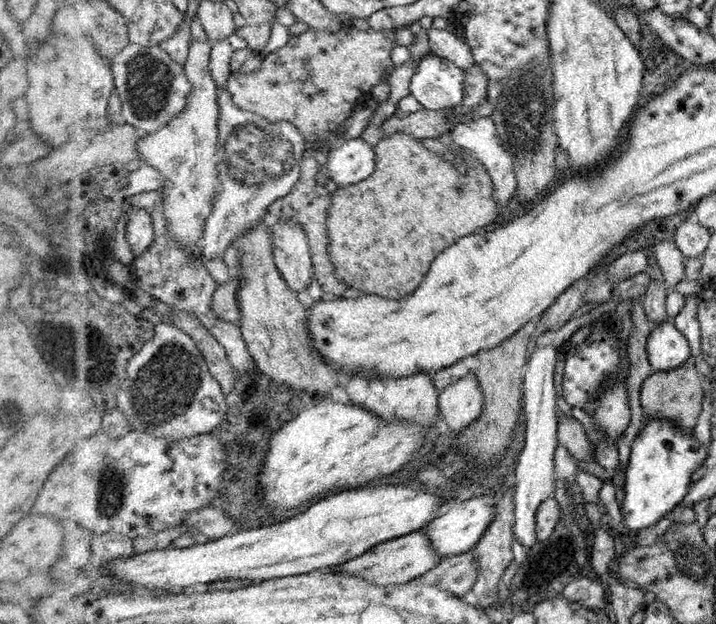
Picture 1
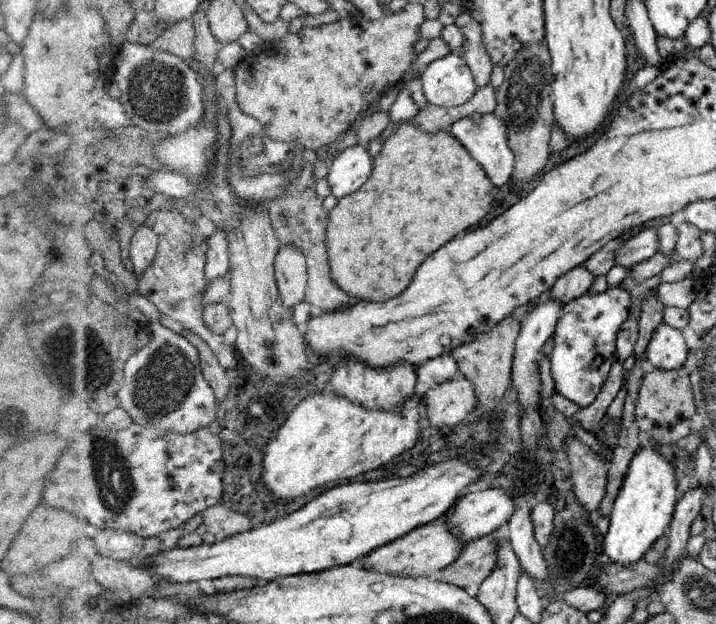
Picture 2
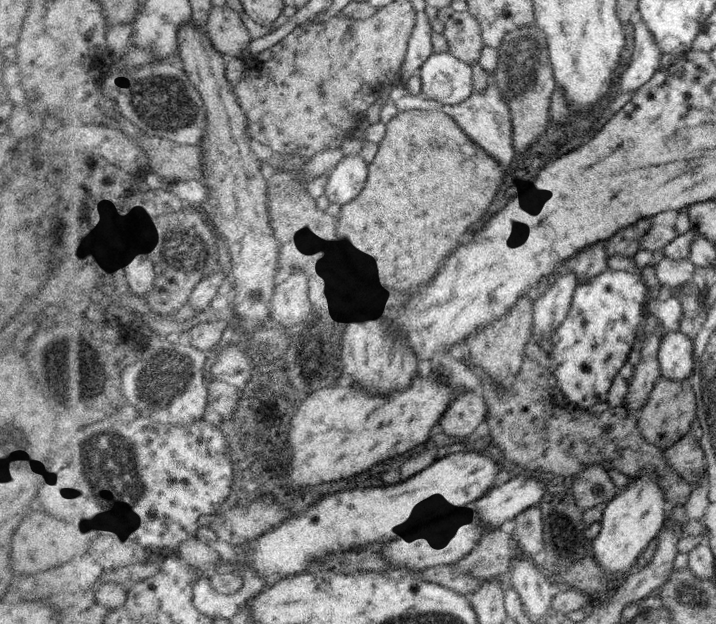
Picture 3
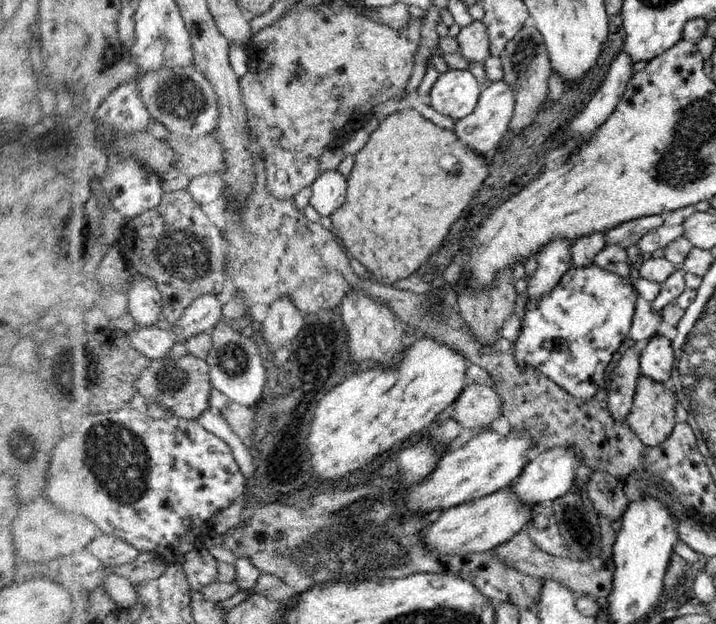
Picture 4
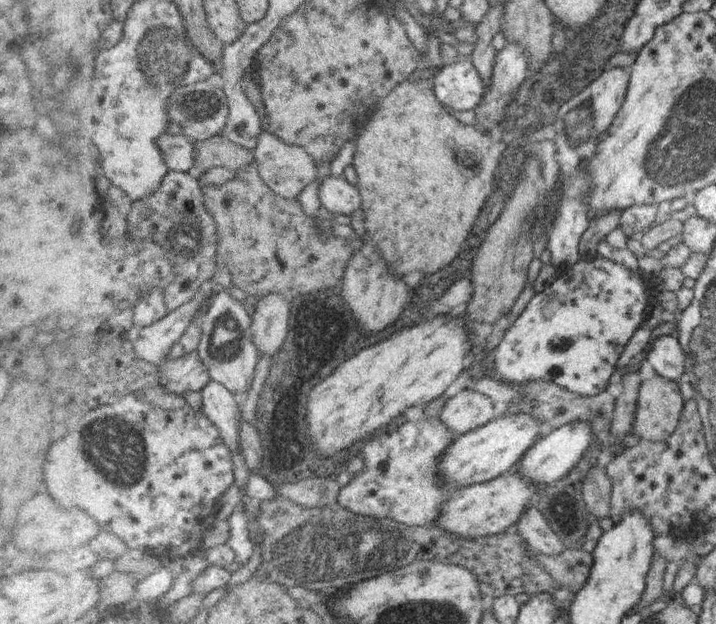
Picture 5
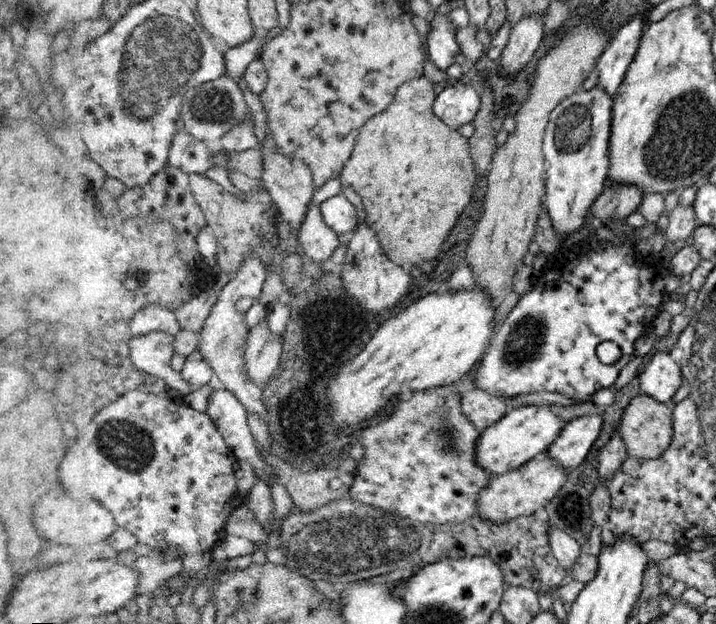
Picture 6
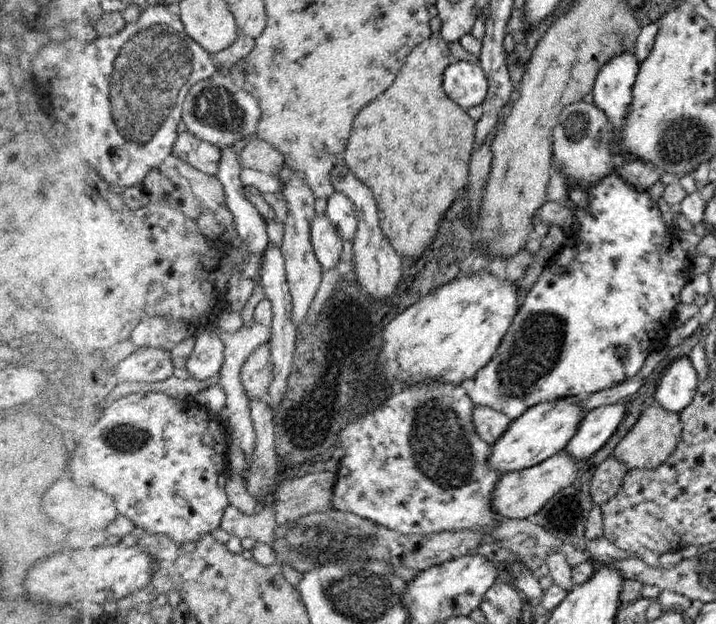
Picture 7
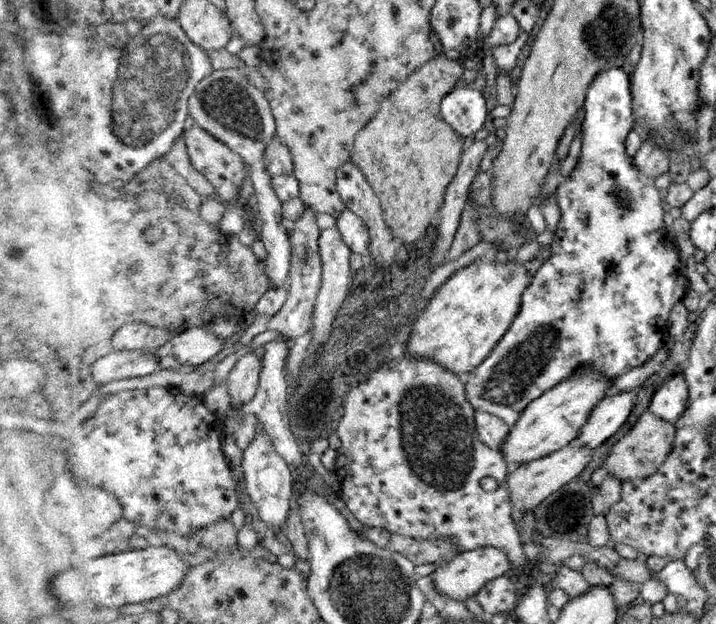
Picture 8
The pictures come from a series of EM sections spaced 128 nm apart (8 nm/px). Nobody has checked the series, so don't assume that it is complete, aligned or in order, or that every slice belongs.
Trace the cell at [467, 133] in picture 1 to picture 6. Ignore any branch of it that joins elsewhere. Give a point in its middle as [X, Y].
[526, 38]

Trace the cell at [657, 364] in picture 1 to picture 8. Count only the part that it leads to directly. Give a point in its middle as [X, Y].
[671, 401]

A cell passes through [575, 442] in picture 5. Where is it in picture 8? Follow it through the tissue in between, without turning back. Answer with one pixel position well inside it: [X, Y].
[607, 417]

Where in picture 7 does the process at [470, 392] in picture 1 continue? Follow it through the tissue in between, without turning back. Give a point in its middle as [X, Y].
[491, 423]

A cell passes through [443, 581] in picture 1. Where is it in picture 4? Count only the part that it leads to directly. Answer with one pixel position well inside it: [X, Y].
[593, 578]

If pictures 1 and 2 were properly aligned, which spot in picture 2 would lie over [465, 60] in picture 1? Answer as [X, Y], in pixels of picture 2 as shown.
[474, 56]

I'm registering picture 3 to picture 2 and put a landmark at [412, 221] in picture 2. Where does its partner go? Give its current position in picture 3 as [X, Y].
[425, 212]

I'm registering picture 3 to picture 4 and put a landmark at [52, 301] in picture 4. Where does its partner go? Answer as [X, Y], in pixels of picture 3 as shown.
[50, 295]

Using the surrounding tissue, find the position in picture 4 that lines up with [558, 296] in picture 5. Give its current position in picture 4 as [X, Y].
[553, 293]

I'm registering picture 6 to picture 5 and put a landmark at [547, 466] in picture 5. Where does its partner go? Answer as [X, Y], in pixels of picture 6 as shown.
[553, 469]

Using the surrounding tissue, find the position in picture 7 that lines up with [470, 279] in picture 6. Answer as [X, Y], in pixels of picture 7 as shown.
[470, 283]

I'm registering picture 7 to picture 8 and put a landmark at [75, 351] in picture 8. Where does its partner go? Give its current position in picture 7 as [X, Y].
[88, 357]

